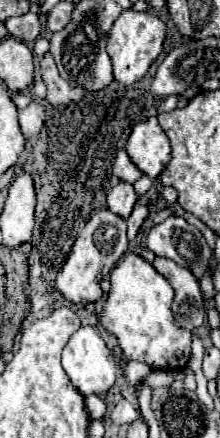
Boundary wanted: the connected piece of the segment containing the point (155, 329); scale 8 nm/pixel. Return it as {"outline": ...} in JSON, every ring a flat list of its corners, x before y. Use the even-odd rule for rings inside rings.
{"outline":[[125,254,111,270,111,290,99,312,99,324,117,338,127,360,145,362,155,370,183,370,191,356,191,332,181,330,171,316,171,284,141,256]]}

